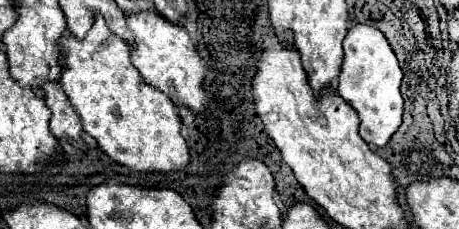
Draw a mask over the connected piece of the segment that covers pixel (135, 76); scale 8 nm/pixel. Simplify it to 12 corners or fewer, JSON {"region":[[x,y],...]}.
{"region":[[94,16],[60,40],[84,130],[134,172],[188,164],[174,102]]}

